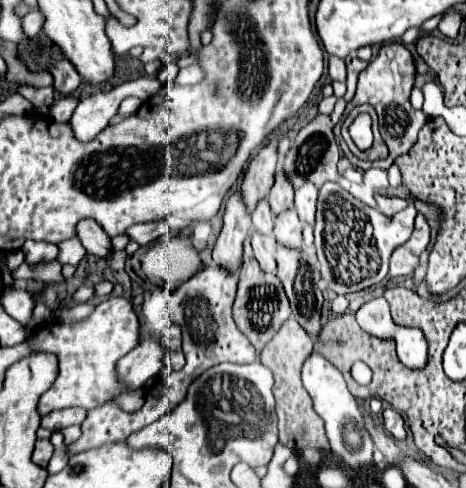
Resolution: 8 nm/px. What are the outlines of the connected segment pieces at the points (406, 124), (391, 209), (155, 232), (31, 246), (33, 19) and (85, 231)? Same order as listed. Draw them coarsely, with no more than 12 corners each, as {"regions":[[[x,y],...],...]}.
{"regions":[[[380,47],[348,109],[370,103],[394,163],[426,123],[412,109],[412,53]],[[376,195],[378,209],[386,217],[408,205],[402,197]],[[166,221],[132,225],[126,235],[138,245],[168,233]],[[28,239],[22,245],[28,263],[52,261],[58,247]],[[42,11],[24,15],[24,33],[36,37],[42,31]],[[80,219],[76,235],[88,253],[108,257],[110,237],[98,221]]]}

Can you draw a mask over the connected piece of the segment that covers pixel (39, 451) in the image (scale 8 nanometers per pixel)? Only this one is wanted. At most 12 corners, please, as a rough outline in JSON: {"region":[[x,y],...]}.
{"region":[[38,439],[32,461],[48,467],[52,459],[52,443]]}

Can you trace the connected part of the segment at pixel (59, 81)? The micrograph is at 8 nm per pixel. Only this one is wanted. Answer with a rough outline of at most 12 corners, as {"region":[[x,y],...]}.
{"region":[[66,59],[52,61],[54,91],[72,95],[82,83]]}

